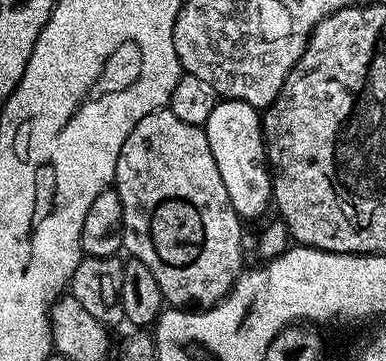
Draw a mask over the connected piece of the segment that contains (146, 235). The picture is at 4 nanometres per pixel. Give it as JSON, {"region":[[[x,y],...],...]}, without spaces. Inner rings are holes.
{"region":[[[161,108],[150,112],[150,116],[142,116],[138,124],[134,124],[134,132],[126,136],[126,144],[122,144],[122,152],[118,156],[116,165],[116,180],[114,188],[122,200],[122,212],[124,213],[124,245],[125,251],[131,257],[142,260],[150,272],[154,272],[154,280],[160,289],[160,295],[165,303],[172,308],[207,308],[215,306],[232,291],[232,285],[242,273],[244,262],[244,234],[240,231],[242,219],[234,212],[234,204],[230,204],[230,196],[226,196],[226,184],[222,184],[222,176],[218,173],[218,164],[214,164],[214,152],[210,152],[210,140],[206,132],[194,124],[186,124],[186,120],[178,120],[174,112],[167,108]]]}

